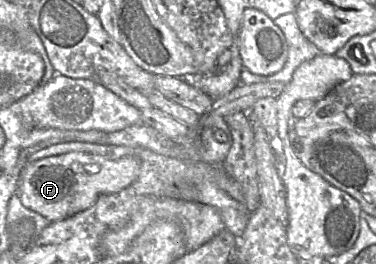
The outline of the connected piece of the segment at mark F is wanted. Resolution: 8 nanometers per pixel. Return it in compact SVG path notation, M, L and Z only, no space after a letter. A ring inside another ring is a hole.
M69 152L23 163L19 194L22 204L44 216L50 222L60 221L82 212L97 200L130 186L137 178L140 163L135 156L109 160L84 152Z

